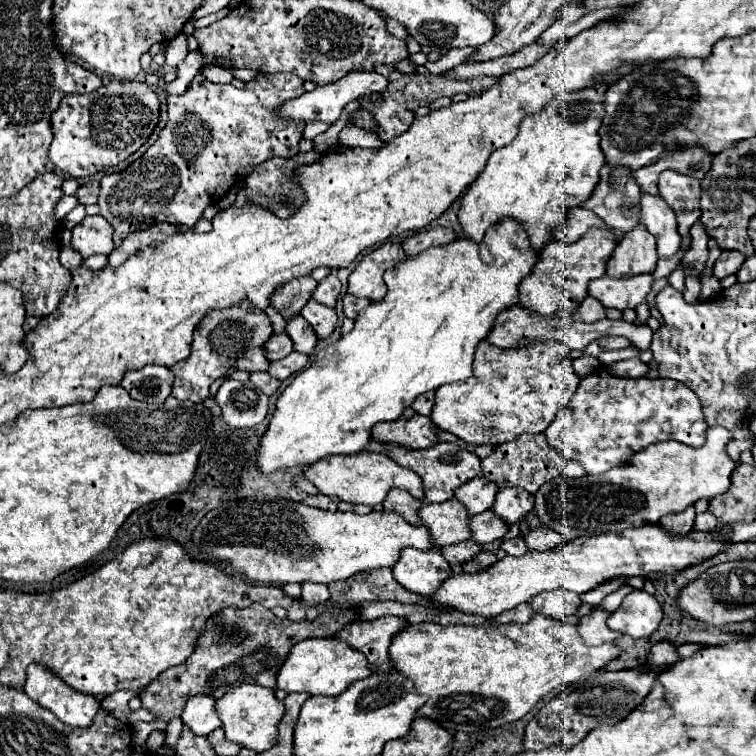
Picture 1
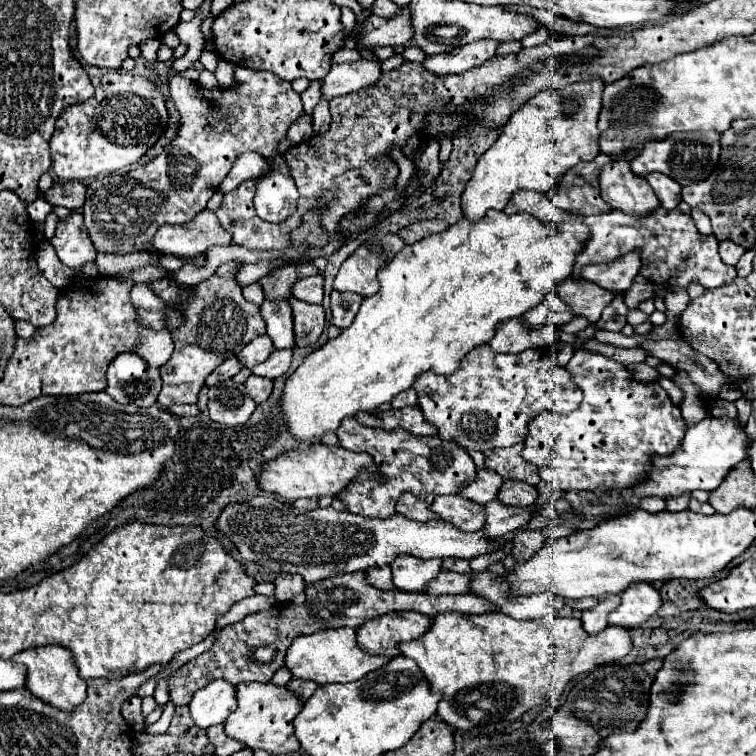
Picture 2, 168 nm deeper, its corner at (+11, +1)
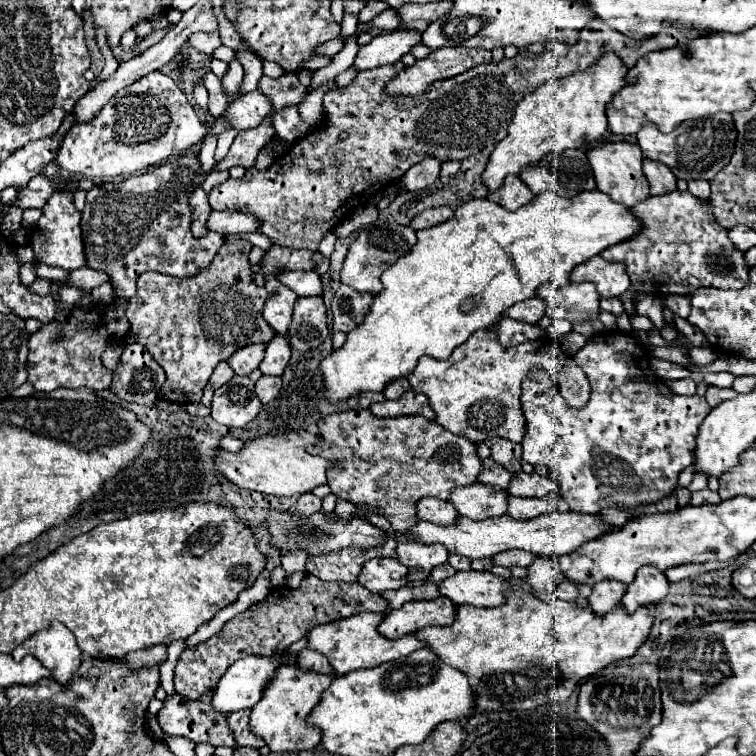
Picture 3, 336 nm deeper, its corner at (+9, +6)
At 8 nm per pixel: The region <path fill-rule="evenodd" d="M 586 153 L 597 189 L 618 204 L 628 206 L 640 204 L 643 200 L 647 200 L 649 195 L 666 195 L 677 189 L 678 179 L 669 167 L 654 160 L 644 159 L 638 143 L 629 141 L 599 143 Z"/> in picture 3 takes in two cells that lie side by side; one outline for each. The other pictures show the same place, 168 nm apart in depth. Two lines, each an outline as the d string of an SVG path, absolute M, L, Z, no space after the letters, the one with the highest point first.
M629 141L599 143L586 153L597 183L597 189L611 197L611 200L618 204L632 206L649 198L649 182L643 173L644 156L638 143Z
M643 160L643 173L647 177L650 195L661 196L677 189L677 177L665 164L654 160Z

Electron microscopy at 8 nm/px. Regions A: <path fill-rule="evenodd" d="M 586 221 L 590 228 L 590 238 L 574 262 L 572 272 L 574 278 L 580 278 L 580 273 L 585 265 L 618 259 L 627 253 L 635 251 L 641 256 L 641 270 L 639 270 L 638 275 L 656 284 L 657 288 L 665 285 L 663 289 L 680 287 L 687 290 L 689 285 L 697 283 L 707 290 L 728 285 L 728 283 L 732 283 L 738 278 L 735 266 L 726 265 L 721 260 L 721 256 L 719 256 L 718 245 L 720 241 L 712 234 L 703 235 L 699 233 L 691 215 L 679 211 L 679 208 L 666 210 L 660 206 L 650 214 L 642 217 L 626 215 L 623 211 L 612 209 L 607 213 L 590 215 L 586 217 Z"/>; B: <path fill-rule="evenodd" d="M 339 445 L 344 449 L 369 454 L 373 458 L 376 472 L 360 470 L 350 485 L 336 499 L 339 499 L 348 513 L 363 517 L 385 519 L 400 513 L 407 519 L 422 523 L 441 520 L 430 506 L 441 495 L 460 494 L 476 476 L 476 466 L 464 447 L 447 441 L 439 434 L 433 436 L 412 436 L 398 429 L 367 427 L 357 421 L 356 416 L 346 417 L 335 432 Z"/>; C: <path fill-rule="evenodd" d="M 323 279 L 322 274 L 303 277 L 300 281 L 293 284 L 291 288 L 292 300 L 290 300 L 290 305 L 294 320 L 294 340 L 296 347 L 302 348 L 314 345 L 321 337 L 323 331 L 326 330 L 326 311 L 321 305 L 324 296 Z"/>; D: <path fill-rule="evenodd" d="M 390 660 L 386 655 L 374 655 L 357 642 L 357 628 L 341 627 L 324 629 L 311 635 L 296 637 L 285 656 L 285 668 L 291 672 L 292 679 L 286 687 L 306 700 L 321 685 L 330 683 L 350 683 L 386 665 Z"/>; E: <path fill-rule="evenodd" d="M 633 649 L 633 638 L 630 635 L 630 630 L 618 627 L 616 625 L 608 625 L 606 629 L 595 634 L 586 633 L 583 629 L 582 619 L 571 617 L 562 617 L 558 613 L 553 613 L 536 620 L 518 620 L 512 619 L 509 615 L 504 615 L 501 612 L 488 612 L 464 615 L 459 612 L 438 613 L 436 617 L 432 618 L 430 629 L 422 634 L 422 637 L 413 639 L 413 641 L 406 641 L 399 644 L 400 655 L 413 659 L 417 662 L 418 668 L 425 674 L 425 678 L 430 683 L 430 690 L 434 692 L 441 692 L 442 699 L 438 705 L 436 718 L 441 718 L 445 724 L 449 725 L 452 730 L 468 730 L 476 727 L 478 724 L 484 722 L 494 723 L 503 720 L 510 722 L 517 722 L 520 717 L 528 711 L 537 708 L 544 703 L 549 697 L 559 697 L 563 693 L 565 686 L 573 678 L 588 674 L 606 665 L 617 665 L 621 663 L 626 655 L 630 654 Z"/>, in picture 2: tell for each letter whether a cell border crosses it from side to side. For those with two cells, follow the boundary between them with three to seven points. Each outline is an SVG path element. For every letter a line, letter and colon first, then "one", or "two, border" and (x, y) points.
A: one
B: two, border (429, 506), (420, 498), (406, 491), (396, 502), (396, 512)
C: two, border (292, 298), (306, 301), (320, 304)
D: two, border (293, 678), (309, 679), (320, 685)
E: one

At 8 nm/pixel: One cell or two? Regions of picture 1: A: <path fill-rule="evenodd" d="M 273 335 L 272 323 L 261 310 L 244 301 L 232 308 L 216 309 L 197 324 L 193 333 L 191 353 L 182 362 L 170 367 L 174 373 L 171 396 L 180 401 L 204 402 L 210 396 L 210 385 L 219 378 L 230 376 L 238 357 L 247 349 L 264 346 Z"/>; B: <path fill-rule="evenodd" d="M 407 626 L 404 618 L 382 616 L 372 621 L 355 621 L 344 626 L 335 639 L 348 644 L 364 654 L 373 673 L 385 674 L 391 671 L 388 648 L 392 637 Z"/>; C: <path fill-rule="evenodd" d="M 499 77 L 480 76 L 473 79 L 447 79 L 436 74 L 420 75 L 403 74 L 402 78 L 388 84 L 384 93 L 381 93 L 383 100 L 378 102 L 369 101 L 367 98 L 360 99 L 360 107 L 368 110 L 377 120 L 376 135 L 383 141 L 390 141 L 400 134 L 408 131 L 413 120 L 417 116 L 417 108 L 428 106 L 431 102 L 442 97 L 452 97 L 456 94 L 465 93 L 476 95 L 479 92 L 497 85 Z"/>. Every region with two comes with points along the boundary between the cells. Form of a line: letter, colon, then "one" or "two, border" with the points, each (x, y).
A: one
B: one
C: one

